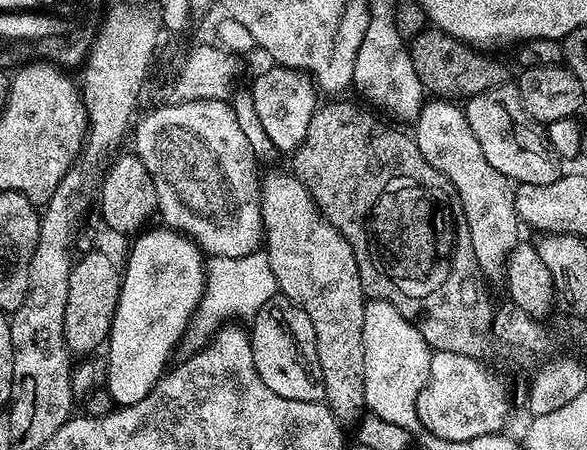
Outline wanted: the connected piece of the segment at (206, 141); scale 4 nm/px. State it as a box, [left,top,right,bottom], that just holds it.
[135,100,264,258]

